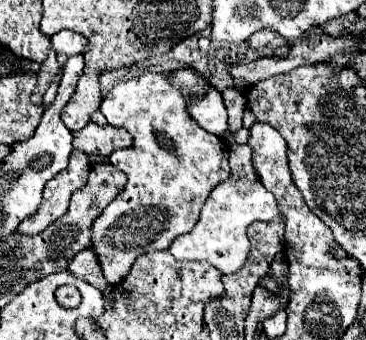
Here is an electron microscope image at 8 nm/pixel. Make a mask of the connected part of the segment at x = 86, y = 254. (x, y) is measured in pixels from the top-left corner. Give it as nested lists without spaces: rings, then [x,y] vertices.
[[[82,249],[80,253],[76,253],[76,257],[72,259],[72,263],[68,265],[68,271],[88,283],[92,283],[96,289],[100,289],[106,297],[112,297],[114,287],[104,279],[104,273],[100,269],[100,261],[94,253],[94,249]]]

